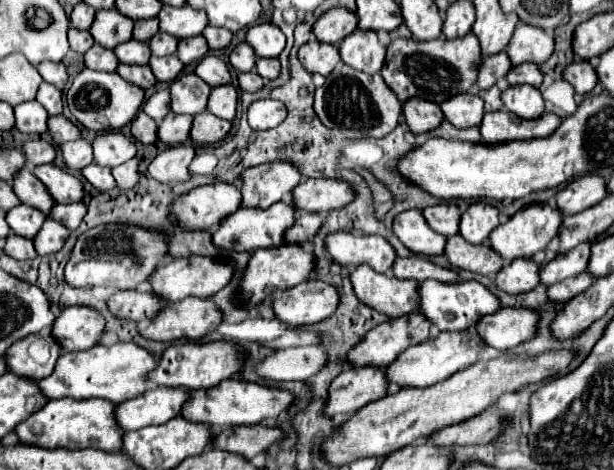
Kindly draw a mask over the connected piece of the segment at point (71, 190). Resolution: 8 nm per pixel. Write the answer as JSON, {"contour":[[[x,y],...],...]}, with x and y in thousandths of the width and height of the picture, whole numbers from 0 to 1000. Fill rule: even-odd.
{"contour":[[[67,349],[67,353],[57,353],[54,366],[77,396],[83,417],[96,434],[135,426],[135,417],[138,417],[135,387],[122,370],[96,357],[93,349]]]}

